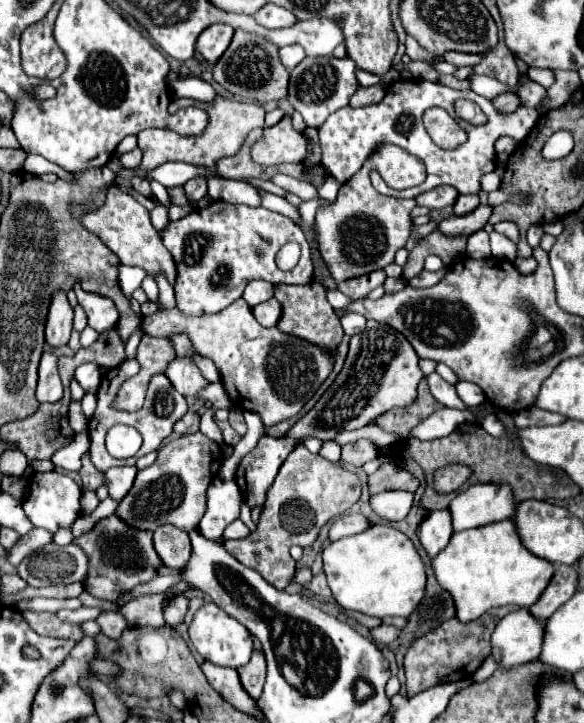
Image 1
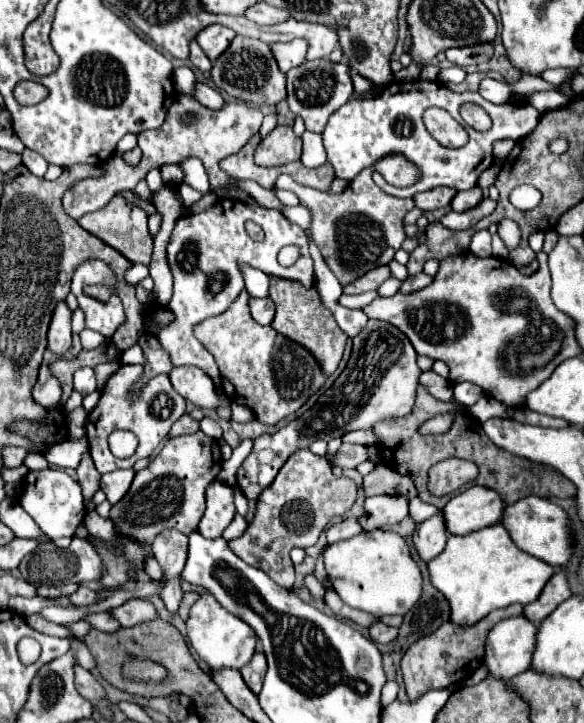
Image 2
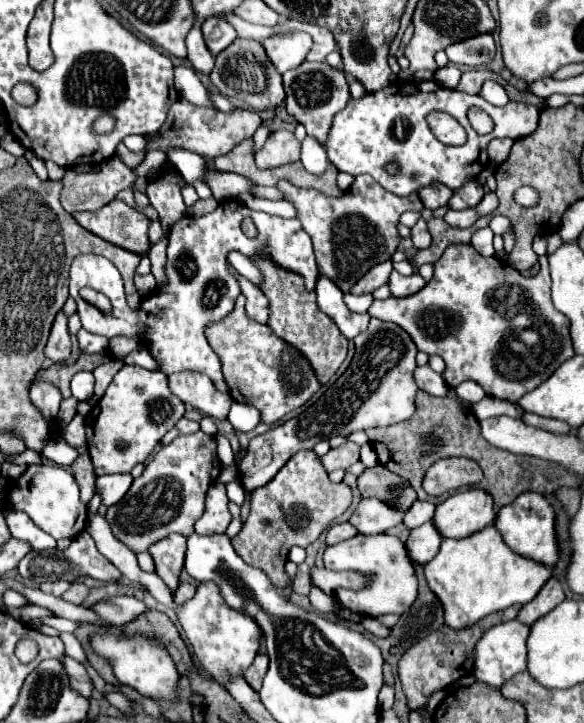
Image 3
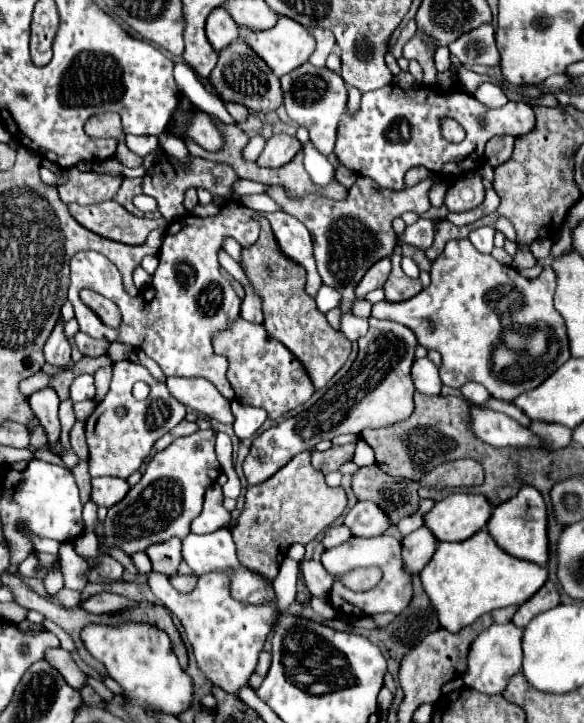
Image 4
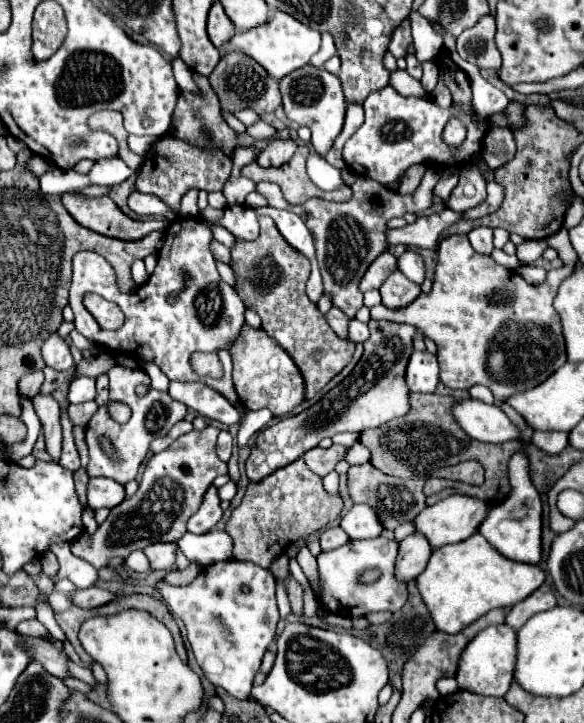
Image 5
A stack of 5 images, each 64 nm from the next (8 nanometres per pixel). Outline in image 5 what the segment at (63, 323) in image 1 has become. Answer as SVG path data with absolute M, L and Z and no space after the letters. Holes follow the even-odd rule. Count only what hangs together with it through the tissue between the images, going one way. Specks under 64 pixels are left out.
M52 334L44 342L42 358L44 358L46 366L50 366L54 370L72 370L74 368L74 360L72 360L70 348L58 334Z

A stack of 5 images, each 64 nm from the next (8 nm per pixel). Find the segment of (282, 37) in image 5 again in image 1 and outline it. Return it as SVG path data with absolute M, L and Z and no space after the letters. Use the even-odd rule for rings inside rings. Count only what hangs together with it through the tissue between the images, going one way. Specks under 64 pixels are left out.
M292 44L292 46L280 48L280 60L282 60L286 70L296 68L304 58L306 58L306 52L304 52L304 48L300 44Z

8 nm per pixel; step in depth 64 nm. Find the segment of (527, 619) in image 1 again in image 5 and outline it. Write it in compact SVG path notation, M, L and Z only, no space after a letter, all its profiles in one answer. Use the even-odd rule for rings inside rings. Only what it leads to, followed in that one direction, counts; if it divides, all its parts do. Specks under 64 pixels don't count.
M506 624L488 626L480 630L458 658L456 682L460 690L484 696L504 696L512 684L512 664L516 662L516 630Z

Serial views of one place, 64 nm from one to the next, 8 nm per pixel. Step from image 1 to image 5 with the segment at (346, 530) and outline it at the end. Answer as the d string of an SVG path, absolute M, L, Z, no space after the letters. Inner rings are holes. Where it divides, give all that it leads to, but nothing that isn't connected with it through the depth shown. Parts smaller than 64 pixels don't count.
M340 526L324 530L322 536L320 536L320 548L322 550L334 550L334 548L346 544L346 542L348 542L348 536L346 536L346 532Z

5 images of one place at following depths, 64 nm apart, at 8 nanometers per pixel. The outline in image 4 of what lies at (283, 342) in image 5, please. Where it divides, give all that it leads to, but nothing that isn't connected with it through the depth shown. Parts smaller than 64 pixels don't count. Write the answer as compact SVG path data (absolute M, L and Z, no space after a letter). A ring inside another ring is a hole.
M256 216L256 220L262 226L260 238L252 246L242 248L240 266L248 276L252 290L262 298L266 332L272 338L280 340L302 362L314 384L314 390L320 390L344 366L344 362L350 356L352 342L342 332L336 332L328 324L326 316L316 308L314 298L304 292L306 270L280 250L270 228L270 222L264 216Z

